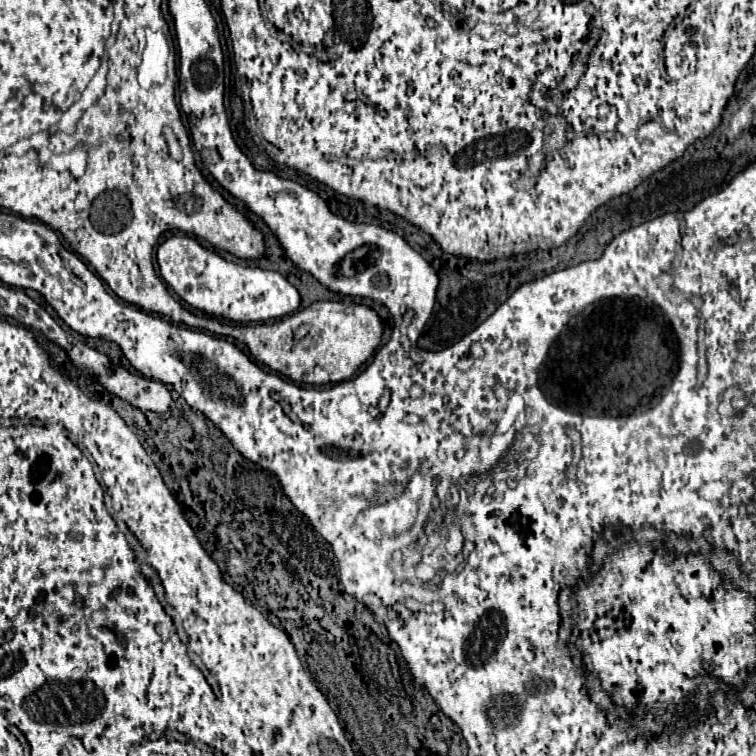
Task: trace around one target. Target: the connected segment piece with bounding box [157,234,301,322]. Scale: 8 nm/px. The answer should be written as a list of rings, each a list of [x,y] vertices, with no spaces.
[[[187,234],[165,238],[157,248],[157,260],[163,280],[175,290],[175,294],[189,306],[213,316],[229,318],[233,322],[265,322],[283,318],[295,312],[301,304],[297,288],[279,272],[227,262]]]

